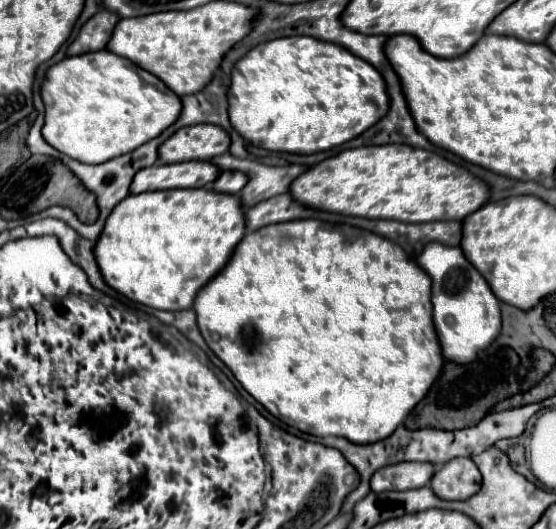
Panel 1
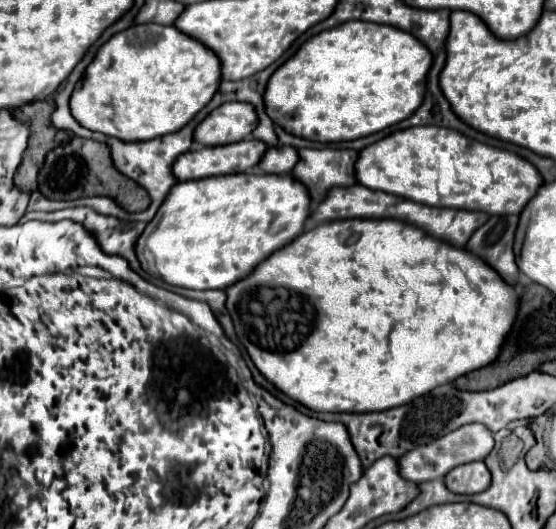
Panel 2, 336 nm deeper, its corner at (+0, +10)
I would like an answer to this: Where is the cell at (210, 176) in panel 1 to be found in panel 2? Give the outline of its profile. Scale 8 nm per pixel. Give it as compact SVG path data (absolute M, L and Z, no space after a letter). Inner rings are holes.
M255 138L227 146L207 146L181 154L173 164L173 174L177 180L197 180L219 174L245 172L259 164L267 150L267 144Z

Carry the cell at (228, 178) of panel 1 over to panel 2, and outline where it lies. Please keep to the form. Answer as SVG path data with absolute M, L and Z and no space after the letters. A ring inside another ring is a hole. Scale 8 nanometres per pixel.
M283 144L267 148L265 156L259 162L267 174L289 174L293 170L293 164L297 164L297 150Z

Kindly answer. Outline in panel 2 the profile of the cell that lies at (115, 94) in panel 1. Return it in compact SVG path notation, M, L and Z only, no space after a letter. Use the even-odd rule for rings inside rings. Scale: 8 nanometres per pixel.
M137 24L115 34L99 48L97 58L87 66L71 96L73 118L95 132L121 138L125 142L151 140L181 130L201 108L209 104L221 84L221 60L205 44L189 38L175 26Z

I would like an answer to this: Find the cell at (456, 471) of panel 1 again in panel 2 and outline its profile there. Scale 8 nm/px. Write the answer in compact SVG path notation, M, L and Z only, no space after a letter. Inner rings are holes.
M469 462L445 476L445 486L455 494L479 494L491 484L491 472L483 462Z

